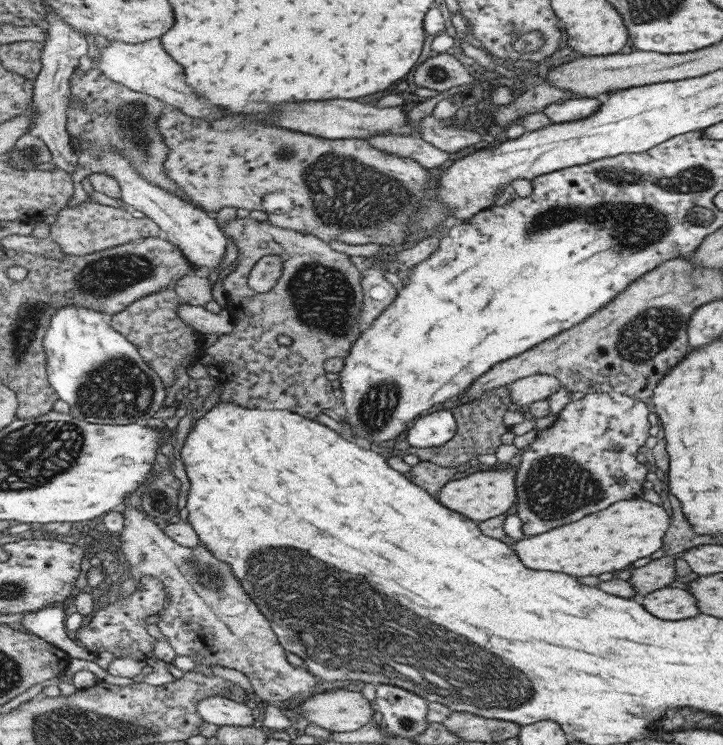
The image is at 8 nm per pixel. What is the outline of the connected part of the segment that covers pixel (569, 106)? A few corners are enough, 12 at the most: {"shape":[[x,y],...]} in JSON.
{"shape":[[580,96],[550,105],[555,124],[592,116],[599,98]]}

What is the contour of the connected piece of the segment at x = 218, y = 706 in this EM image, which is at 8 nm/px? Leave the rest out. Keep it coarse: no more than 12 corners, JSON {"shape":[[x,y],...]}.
{"shape":[[215,696],[197,704],[217,726],[255,727],[250,704]]}

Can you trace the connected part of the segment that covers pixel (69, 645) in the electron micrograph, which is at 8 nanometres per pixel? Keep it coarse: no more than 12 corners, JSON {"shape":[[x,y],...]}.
{"shape":[[65,607],[26,613],[20,627],[72,658],[93,662],[87,647],[67,636]]}

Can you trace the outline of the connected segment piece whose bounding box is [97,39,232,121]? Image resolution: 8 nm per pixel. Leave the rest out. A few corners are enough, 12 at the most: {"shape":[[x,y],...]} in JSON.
{"shape":[[108,41],[97,70],[191,117],[232,116],[207,106],[161,46]]}

